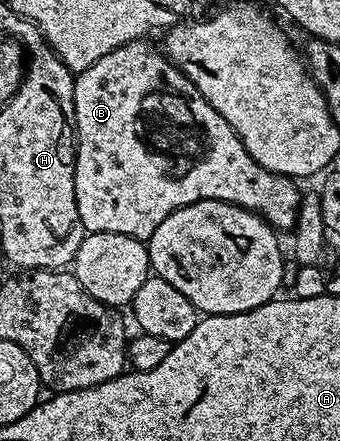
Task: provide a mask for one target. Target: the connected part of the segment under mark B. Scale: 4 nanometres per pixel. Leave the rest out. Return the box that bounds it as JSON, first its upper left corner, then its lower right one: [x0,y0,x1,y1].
[73,37,301,241]

